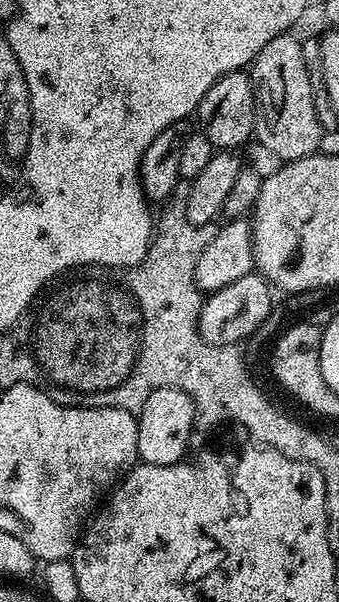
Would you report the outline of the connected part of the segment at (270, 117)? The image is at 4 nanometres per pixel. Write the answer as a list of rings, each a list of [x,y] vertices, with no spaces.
[[[289,33],[274,37],[250,64],[252,93],[256,97],[255,138],[282,161],[315,155],[320,150],[322,128],[314,109],[310,77],[302,57],[302,42]]]

